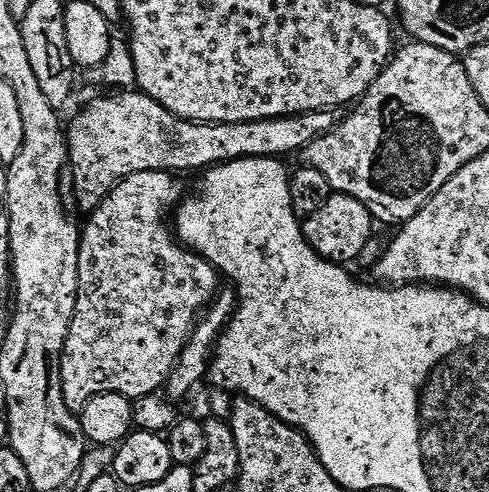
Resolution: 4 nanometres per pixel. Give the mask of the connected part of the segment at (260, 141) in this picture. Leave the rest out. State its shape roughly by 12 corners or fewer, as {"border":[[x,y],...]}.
{"border":[[138,90],[65,128],[84,214],[138,172],[286,158],[334,111],[194,124]]}

